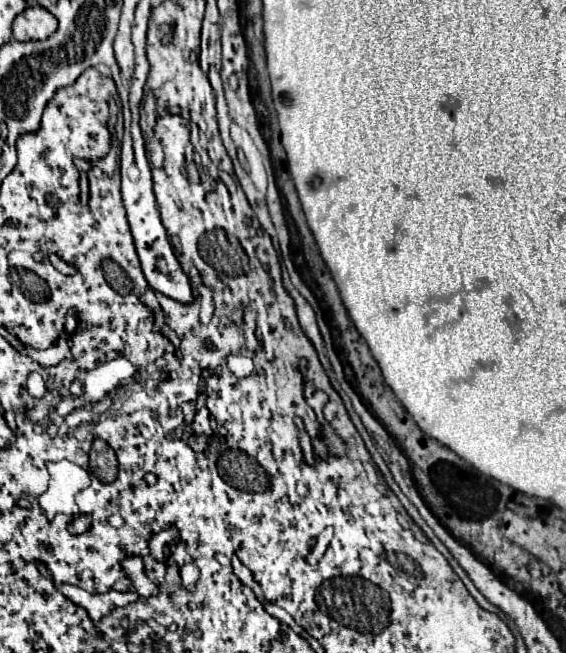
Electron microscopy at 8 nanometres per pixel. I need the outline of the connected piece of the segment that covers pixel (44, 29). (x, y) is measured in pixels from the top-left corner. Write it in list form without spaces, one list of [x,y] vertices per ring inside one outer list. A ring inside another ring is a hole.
[[[42,7],[22,11],[12,25],[14,39],[18,41],[42,41],[48,39],[58,29],[58,21],[52,13]]]

